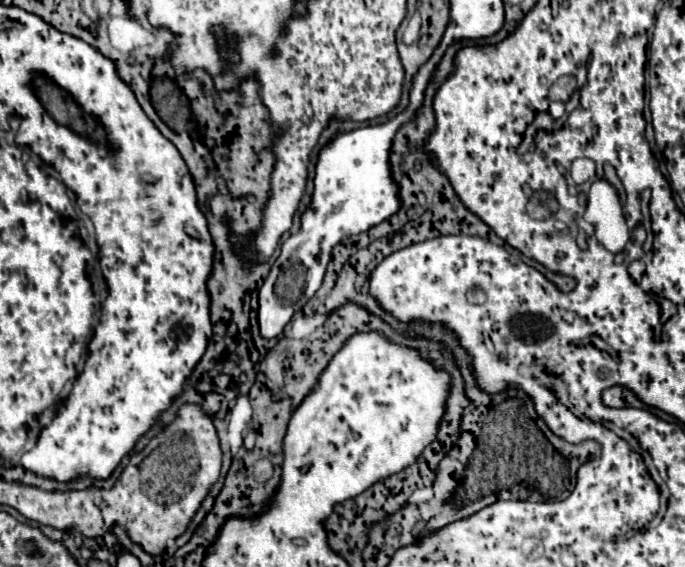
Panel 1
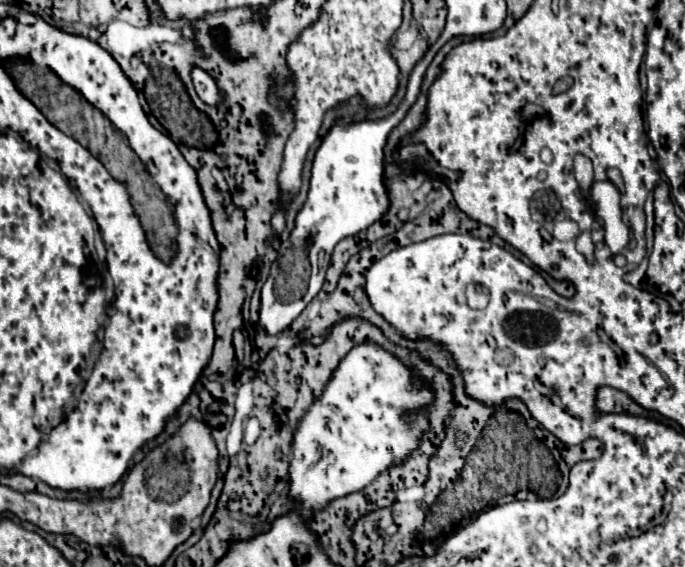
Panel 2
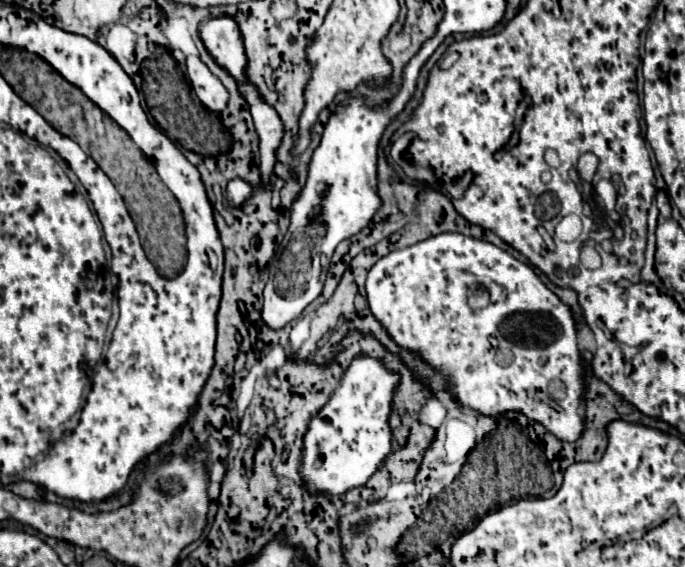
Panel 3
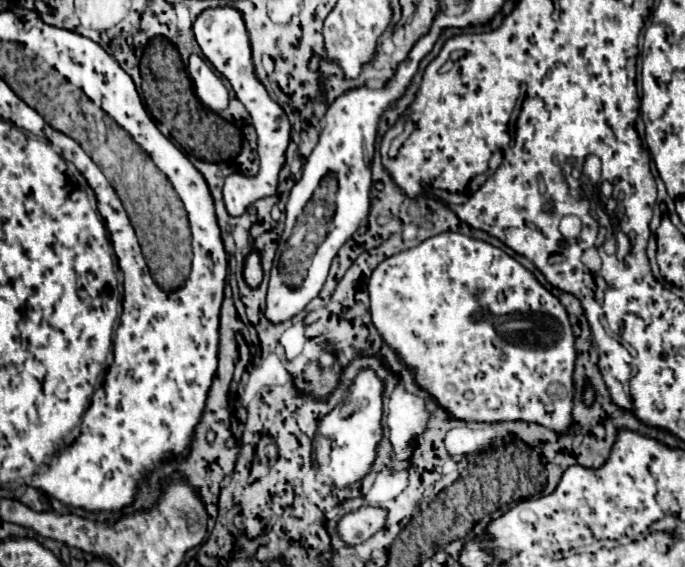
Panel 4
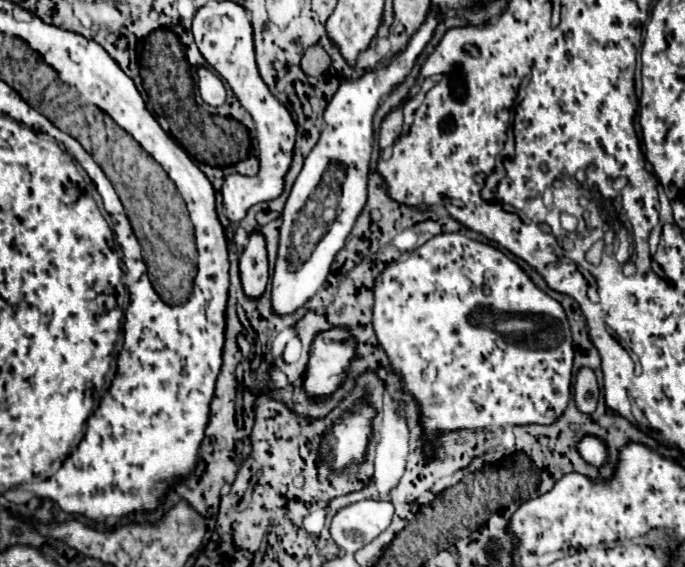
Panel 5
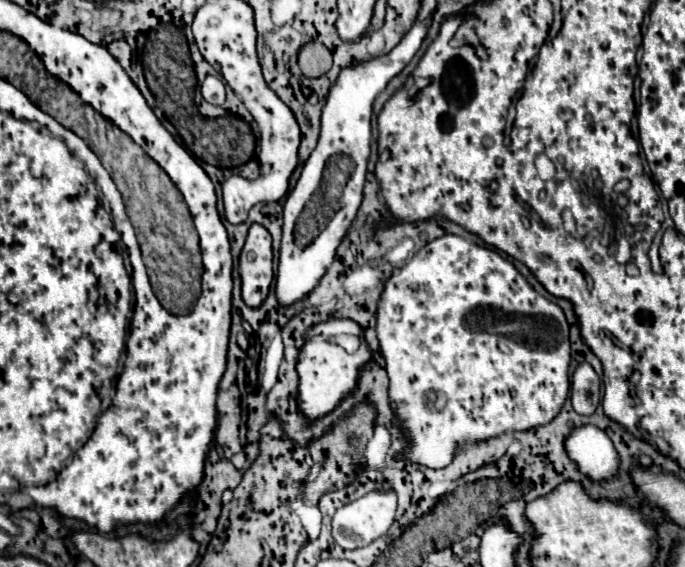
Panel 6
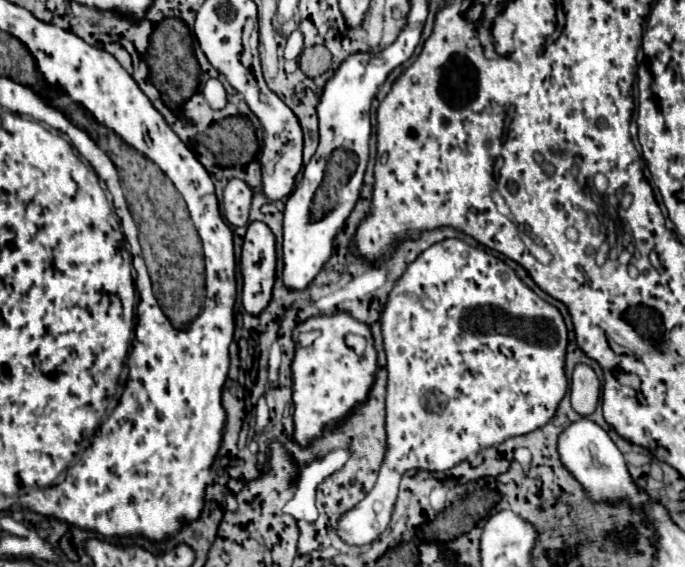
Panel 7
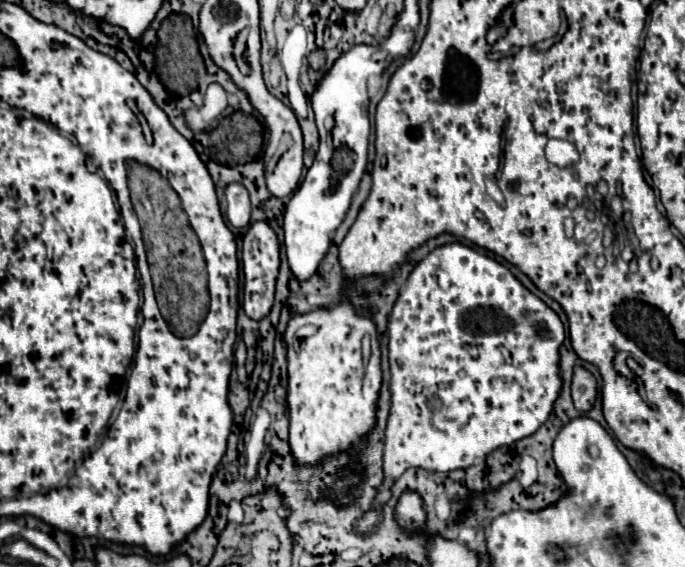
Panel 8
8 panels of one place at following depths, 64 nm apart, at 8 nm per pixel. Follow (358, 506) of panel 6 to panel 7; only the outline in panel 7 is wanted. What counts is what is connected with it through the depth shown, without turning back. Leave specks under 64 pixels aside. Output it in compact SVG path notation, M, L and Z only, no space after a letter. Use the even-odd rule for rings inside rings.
M460 238L430 246L406 268L388 296L380 324L388 358L388 440L376 486L338 522L340 538L354 546L370 544L386 530L396 502L396 490L406 470L450 470L490 446L544 426L554 416L568 388L564 374L568 332L558 308L532 292L508 264Z

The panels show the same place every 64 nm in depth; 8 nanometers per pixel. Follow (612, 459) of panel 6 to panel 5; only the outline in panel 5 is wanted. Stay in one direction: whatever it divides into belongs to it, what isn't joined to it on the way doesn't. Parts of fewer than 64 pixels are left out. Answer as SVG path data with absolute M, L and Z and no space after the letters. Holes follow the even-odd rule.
M582 436L576 444L576 450L580 452L584 462L596 468L602 468L608 464L608 446L598 436Z

